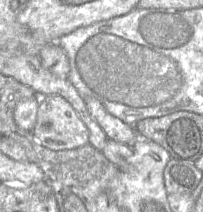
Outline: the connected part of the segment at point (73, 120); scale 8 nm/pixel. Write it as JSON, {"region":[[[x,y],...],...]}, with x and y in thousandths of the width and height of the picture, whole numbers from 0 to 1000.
{"region":[[[296,448],[202,453],[158,642],[271,712],[369,703],[438,675],[438,613],[355,495]]]}

